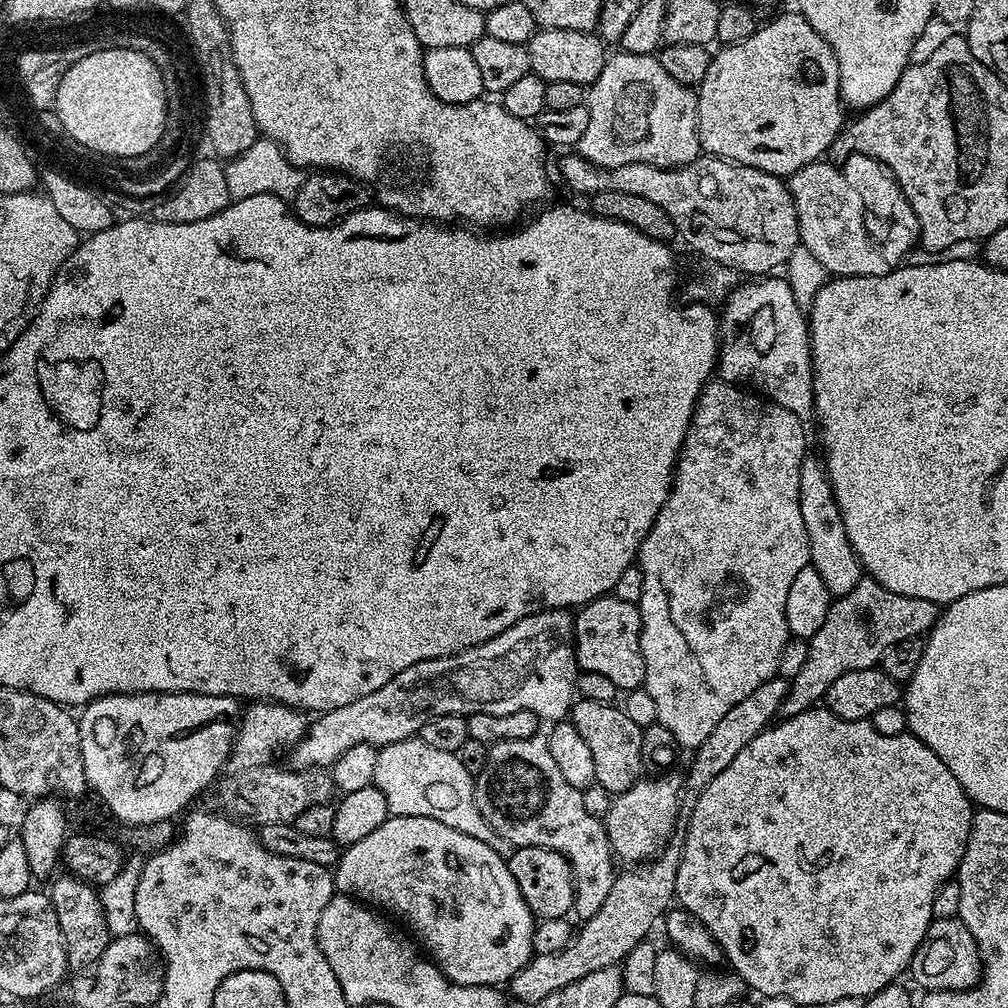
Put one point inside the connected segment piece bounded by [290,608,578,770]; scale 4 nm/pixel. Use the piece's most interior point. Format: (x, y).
(532, 665)

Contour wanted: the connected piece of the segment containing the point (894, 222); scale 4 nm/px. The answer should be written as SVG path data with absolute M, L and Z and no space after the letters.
M859 154L845 162L844 172L824 163L802 166L786 180L796 199L802 247L833 277L881 276L901 267L917 247L920 227L892 172L880 160Z

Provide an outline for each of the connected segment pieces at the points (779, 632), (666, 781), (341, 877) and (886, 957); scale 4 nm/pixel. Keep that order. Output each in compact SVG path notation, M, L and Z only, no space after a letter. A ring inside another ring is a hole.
M719 378L709 380L704 385L702 391L700 391L700 397L696 400L696 411L692 413L692 421L688 427L684 445L680 447L680 456L676 460L676 471L672 481L672 492L666 498L662 510L658 514L658 518L654 518L654 522L650 526L646 538L640 543L638 553L638 566L642 570L642 598L638 605L640 610L640 645L642 646L644 665L648 668L644 675L642 687L650 694L650 698L654 698L654 706L658 706L658 714L656 715L658 723L666 726L666 730L670 730L670 734L674 734L674 738L678 738L681 749L695 750L702 742L706 742L706 738L710 738L714 726L718 726L718 722L727 714L730 706L742 702L742 698L747 698L754 690L758 690L758 686L762 686L762 682L766 682L771 676L777 675L780 671L782 646L786 646L786 642L790 639L790 633L786 626L786 594L790 590L790 585L794 582L794 577L798 575L798 570L807 568L810 564L808 558L808 539L806 538L806 522L802 522L802 506L800 505L800 471L802 470L802 462L806 455L804 447L808 444L807 438L804 437L804 424L805 421L798 414L786 410L786 406L778 406L773 400L766 400L763 396L749 390L747 387L739 384L728 384L725 380Z
M660 774L657 780L642 778L630 790L619 793L613 799L610 810L606 817L606 827L610 846L613 853L621 861L625 860L625 865L639 866L657 856L664 851L666 845L673 839L672 831L676 828L676 815L680 812L680 788L682 792L682 780L672 774Z
M389 815L388 820L382 822L378 830L366 834L362 842L349 844L341 851L340 860L334 867L334 888L337 893L351 896L369 906L375 906L393 917L401 916L416 931L415 939L422 945L423 951L427 953L432 963L438 965L442 974L446 974L446 978L450 978L456 984L462 986L507 985L518 974L518 970L526 967L534 955L532 939L536 934L537 921L520 893L514 874L510 874L507 859L499 856L490 846L486 846L486 842L480 842L478 838L470 838L470 834L462 834L462 830L454 830L454 826L446 826L446 822L438 822L438 818Z
M824 706L807 708L802 714L781 719L779 722L765 728L762 734L758 734L758 738L754 738L754 742L750 742L750 746L742 746L741 752L734 757L734 762L730 762L730 766L726 766L726 770L722 770L722 774L714 777L699 792L695 800L696 805L692 808L692 818L688 822L688 833L685 834L684 840L682 839L680 865L678 866L678 878L676 879L675 899L678 901L678 904L680 900L679 907L683 911L690 913L694 918L698 918L698 922L702 922L706 926L706 930L710 930L710 934L716 940L716 945L720 947L726 964L728 960L729 965L727 964L727 967L735 975L743 978L753 993L755 991L760 992L759 995L761 997L777 996L778 998L790 998L801 1006L808 1006L808 1004L819 1006L822 1002L838 1002L838 998L867 998L873 996L878 990L882 990L887 984L899 981L901 979L900 975L903 972L905 975L909 971L914 954L918 950L926 930L933 922L932 907L934 906L934 894L941 886L949 883L957 875L960 863L964 857L964 847L968 845L968 835L972 829L972 818L974 815L974 805L962 790L958 778L954 778L954 774L950 774L946 762L942 762L942 758L938 758L938 754L934 754L934 750L930 750L930 746L923 744L918 737L911 734L902 736L878 734L878 730L874 730L874 726L869 721L838 718Z

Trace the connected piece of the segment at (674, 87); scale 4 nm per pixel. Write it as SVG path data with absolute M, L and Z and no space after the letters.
M617 53L605 59L602 74L587 89L590 126L580 139L579 155L599 168L630 166L632 162L681 168L697 160L702 154L696 125L697 93L674 82L655 55Z

